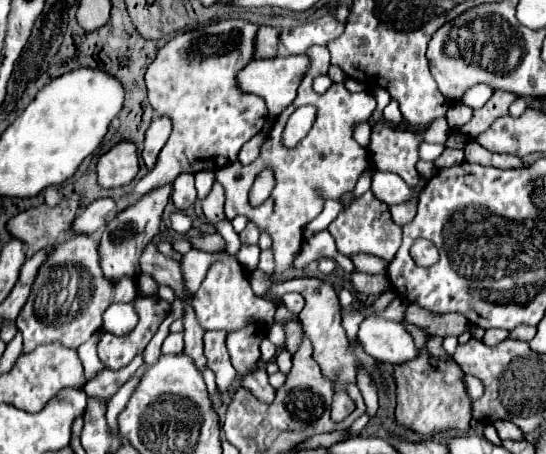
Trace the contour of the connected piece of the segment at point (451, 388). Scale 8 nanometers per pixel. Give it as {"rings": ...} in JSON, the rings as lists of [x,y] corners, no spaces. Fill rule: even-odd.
{"rings":[[[424,350],[404,366],[394,366],[392,374],[396,382],[396,394],[398,394],[398,406],[396,406],[398,424],[422,436],[430,436],[444,430],[466,432],[470,428],[472,402],[466,394],[462,382],[462,370],[458,364],[442,362],[434,358],[428,350]]]}

